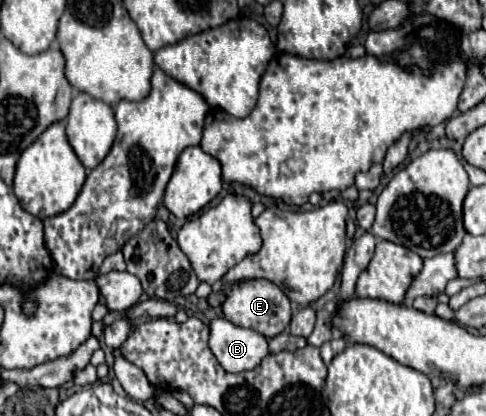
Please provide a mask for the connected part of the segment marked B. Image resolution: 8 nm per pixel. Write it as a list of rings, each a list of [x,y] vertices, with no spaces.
[[[225,317],[211,321],[209,347],[221,367],[229,373],[255,369],[269,355],[267,339],[261,333],[237,327]]]

